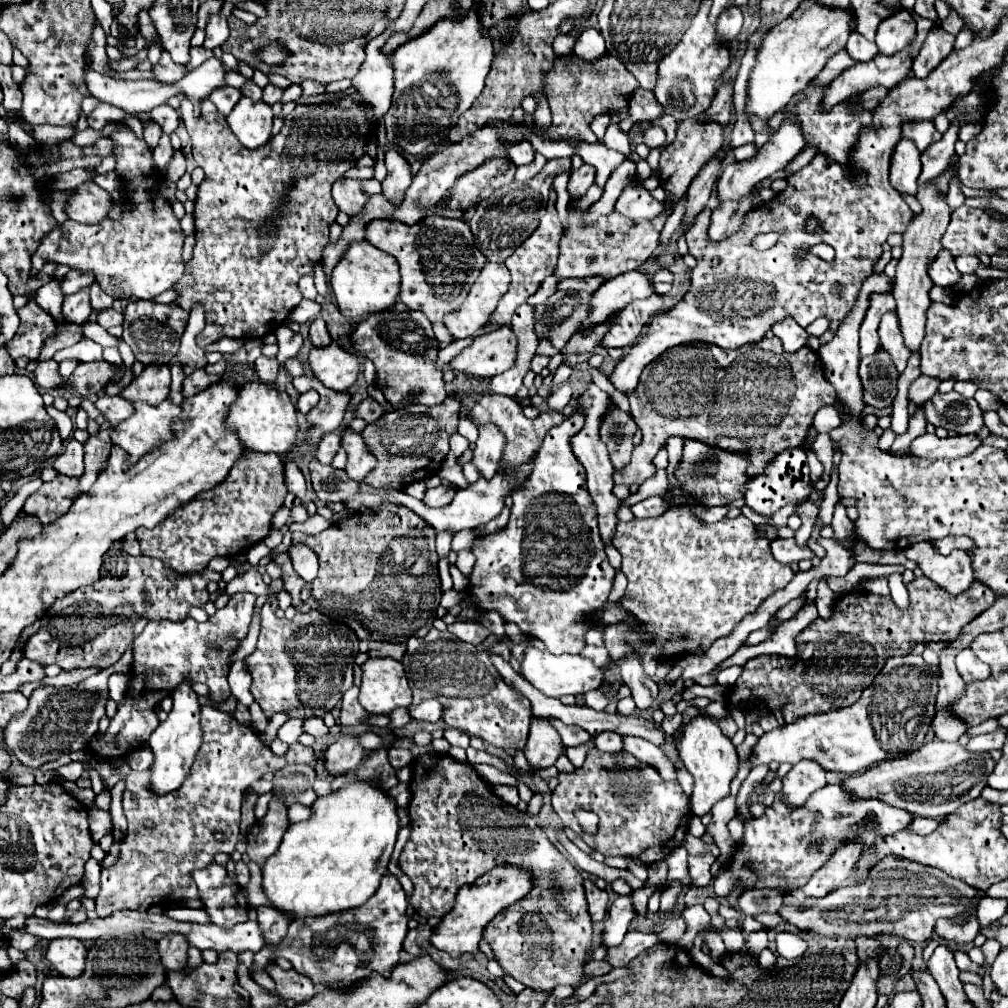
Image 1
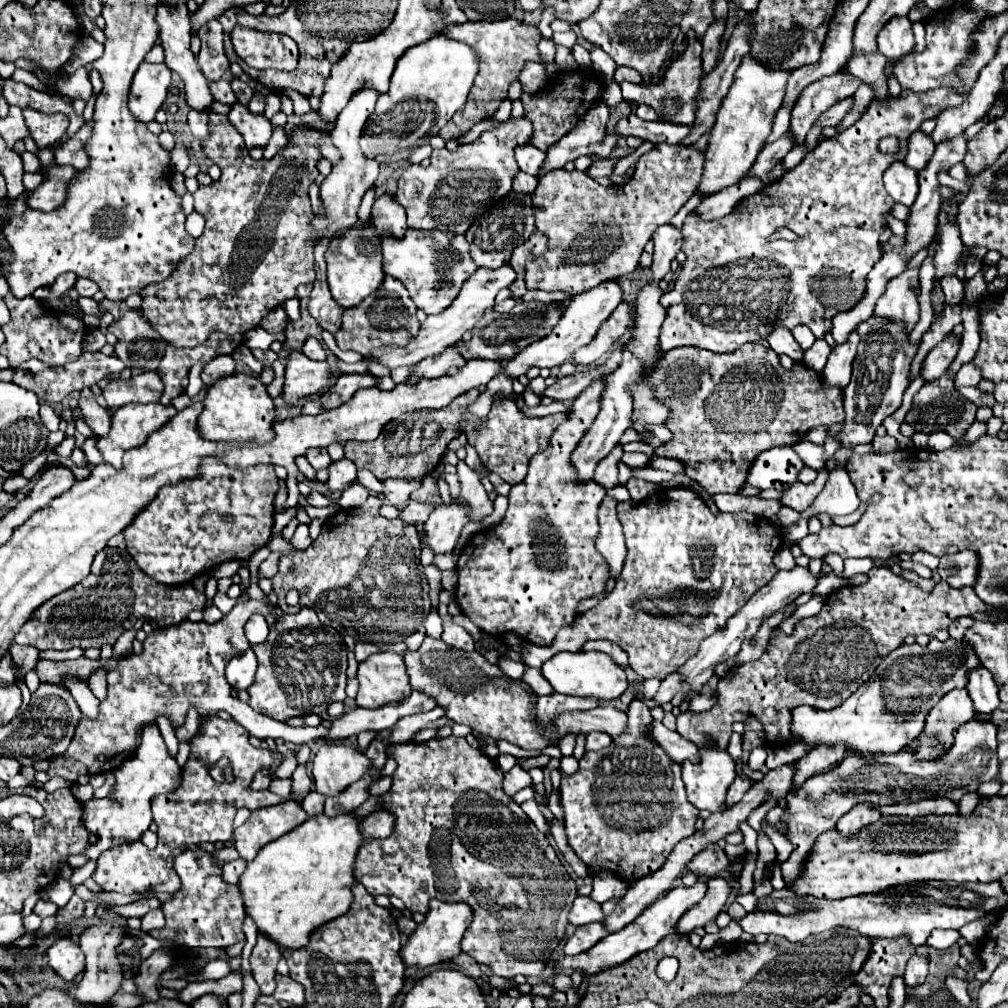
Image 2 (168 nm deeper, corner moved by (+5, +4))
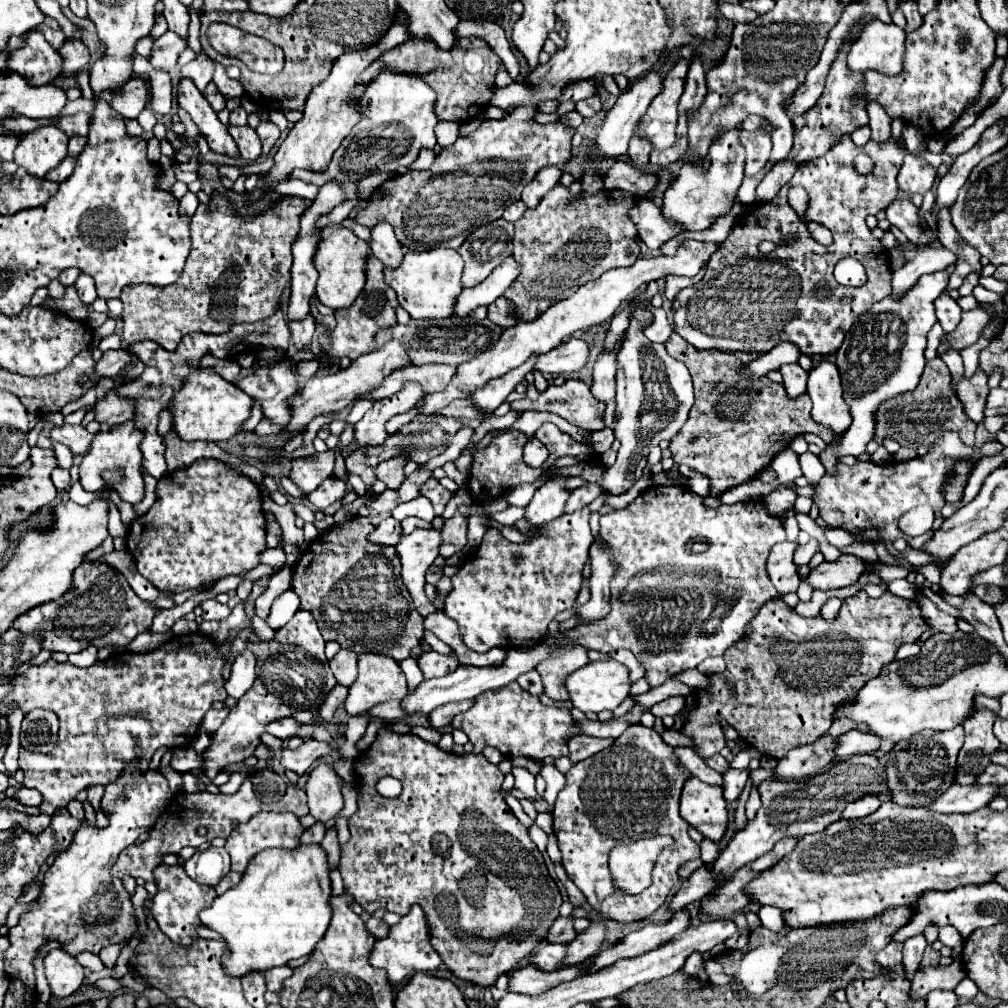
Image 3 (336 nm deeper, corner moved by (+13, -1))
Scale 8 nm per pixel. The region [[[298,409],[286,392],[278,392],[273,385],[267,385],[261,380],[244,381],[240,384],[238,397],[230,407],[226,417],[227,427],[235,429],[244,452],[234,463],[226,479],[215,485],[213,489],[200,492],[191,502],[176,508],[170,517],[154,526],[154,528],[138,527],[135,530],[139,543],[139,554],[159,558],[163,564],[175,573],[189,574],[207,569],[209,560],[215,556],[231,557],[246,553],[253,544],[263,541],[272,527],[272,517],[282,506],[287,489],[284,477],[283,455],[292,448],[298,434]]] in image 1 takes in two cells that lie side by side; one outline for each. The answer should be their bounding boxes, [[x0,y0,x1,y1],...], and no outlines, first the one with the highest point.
[[226,380,299,457],[135,449,287,574]]

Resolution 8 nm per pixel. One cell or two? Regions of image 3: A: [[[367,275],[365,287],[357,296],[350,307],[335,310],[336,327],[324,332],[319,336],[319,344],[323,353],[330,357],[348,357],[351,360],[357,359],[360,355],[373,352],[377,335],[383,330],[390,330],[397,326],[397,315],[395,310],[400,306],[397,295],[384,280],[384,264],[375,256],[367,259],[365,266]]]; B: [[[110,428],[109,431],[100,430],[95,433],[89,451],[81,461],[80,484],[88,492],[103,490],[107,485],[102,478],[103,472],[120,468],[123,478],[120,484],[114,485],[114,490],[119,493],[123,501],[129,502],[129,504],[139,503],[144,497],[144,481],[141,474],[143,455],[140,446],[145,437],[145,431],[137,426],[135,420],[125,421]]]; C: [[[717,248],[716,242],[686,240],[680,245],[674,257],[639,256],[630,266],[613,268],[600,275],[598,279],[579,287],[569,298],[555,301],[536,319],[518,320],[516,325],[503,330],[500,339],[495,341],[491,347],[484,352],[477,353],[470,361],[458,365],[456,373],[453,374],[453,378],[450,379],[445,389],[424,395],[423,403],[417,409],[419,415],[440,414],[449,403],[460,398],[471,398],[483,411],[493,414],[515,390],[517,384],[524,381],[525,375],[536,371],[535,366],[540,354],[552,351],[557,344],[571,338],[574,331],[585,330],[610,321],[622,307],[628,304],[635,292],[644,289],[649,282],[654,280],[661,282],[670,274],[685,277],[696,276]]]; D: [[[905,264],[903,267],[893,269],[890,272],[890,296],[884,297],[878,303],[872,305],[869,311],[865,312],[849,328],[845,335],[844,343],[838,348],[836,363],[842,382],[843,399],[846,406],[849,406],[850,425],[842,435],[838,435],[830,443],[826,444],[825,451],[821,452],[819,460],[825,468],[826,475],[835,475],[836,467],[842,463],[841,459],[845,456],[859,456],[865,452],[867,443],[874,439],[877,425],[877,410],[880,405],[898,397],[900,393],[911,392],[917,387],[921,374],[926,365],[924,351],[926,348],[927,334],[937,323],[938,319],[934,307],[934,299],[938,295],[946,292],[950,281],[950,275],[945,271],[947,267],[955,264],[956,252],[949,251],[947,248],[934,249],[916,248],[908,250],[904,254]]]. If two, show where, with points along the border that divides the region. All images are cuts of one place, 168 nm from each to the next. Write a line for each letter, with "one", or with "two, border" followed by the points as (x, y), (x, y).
A: one
B: one
C: two, border (539, 354), (533, 353), (520, 365), (491, 378), (470, 397)
D: two, border (944, 270), (926, 272), (902, 297), (897, 299), (889, 297)

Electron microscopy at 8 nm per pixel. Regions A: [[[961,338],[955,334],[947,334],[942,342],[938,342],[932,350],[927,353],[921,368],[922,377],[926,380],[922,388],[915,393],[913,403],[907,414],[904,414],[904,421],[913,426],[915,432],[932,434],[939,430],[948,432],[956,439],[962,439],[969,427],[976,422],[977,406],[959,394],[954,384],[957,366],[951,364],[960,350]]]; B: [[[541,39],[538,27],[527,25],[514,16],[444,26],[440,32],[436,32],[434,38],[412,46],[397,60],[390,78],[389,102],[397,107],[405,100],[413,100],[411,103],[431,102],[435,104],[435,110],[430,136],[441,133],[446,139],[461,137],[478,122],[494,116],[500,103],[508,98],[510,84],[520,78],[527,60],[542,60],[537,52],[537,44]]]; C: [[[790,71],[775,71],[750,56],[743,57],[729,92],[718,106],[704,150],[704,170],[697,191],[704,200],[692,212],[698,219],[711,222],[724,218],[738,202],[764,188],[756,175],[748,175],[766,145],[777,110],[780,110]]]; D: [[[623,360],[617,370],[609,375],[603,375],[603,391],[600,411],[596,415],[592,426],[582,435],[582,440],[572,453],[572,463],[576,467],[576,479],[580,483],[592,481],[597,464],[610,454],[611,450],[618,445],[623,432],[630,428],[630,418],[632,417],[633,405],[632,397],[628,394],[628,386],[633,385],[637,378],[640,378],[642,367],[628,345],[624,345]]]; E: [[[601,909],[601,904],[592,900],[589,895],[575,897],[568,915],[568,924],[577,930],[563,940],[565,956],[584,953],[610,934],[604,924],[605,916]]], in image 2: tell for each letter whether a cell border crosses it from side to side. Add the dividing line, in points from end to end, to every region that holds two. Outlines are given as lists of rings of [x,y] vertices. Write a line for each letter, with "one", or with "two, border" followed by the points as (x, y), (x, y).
A: two, border (950, 363), (946, 370), (938, 377), (926, 381)
B: two, border (436, 35), (443, 34), (466, 43), (474, 51), (478, 64), (465, 104), (441, 132)
C: two, border (748, 176), (743, 177), (736, 184), (721, 191), (709, 194), (705, 198)
D: one
E: two, border (603, 921), (590, 922), (576, 928)

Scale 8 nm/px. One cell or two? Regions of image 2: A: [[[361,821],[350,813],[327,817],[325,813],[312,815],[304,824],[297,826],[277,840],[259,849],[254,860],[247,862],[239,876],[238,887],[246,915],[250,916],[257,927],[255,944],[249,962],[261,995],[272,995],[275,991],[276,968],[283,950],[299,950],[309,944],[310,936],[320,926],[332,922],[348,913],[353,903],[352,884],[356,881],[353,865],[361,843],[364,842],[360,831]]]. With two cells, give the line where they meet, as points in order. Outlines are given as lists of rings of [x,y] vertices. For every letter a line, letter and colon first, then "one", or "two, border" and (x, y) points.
A: two, border (258, 935), (261, 934), (268, 937), (282, 950)

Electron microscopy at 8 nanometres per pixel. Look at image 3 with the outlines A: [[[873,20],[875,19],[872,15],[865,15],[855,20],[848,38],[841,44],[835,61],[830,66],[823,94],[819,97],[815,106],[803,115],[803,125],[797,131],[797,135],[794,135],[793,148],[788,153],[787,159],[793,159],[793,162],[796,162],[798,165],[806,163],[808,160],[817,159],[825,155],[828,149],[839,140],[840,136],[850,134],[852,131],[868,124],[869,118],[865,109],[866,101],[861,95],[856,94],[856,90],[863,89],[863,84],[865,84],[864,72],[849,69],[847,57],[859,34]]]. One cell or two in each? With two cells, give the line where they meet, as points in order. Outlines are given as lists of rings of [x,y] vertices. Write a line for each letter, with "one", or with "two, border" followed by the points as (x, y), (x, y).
A: one

